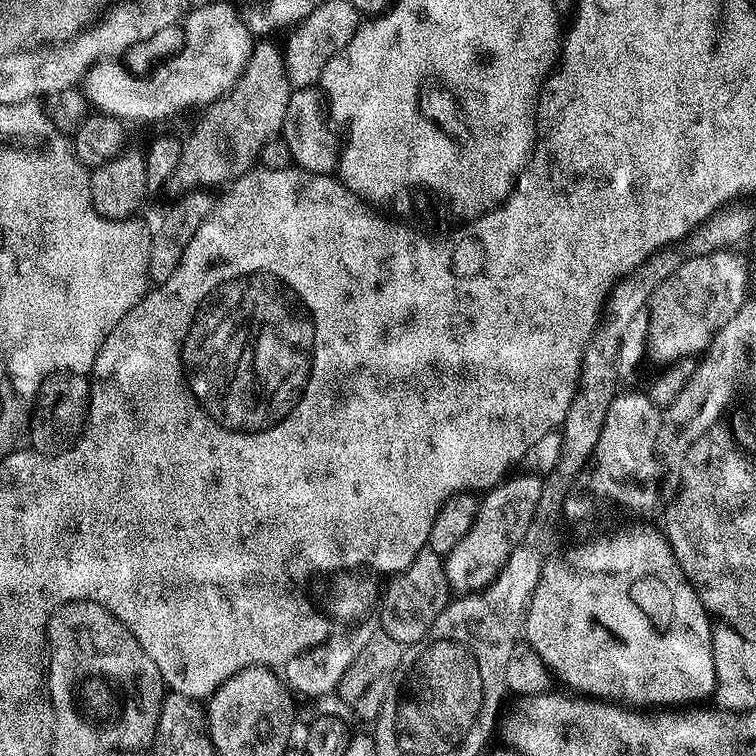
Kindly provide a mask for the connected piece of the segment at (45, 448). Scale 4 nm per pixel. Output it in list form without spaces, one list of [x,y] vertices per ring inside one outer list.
[[[54,372],[45,378],[40,389],[36,391],[36,400],[32,403],[30,409],[26,436],[27,439],[32,439],[31,451],[41,456],[57,456],[72,447],[84,432],[84,427],[88,421],[88,407],[91,401],[92,386],[87,375],[78,372]]]

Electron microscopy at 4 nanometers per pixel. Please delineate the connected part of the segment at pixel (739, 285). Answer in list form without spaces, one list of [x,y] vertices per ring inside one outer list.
[[[723,248],[710,254],[688,256],[648,300],[646,315],[651,351],[664,360],[660,362],[675,362],[703,353],[716,332],[738,314],[749,296],[748,260],[740,250]]]

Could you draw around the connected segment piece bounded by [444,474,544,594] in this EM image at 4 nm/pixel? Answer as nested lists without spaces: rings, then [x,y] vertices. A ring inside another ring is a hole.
[[[536,474],[516,475],[509,475],[504,483],[497,484],[480,500],[474,526],[470,526],[466,538],[445,559],[444,573],[449,589],[467,594],[485,588],[500,573],[500,567],[510,558],[522,534],[526,534],[538,510],[538,500],[542,498],[544,482]]]

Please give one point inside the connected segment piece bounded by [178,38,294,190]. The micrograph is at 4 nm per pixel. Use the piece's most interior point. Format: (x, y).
(226, 145)

